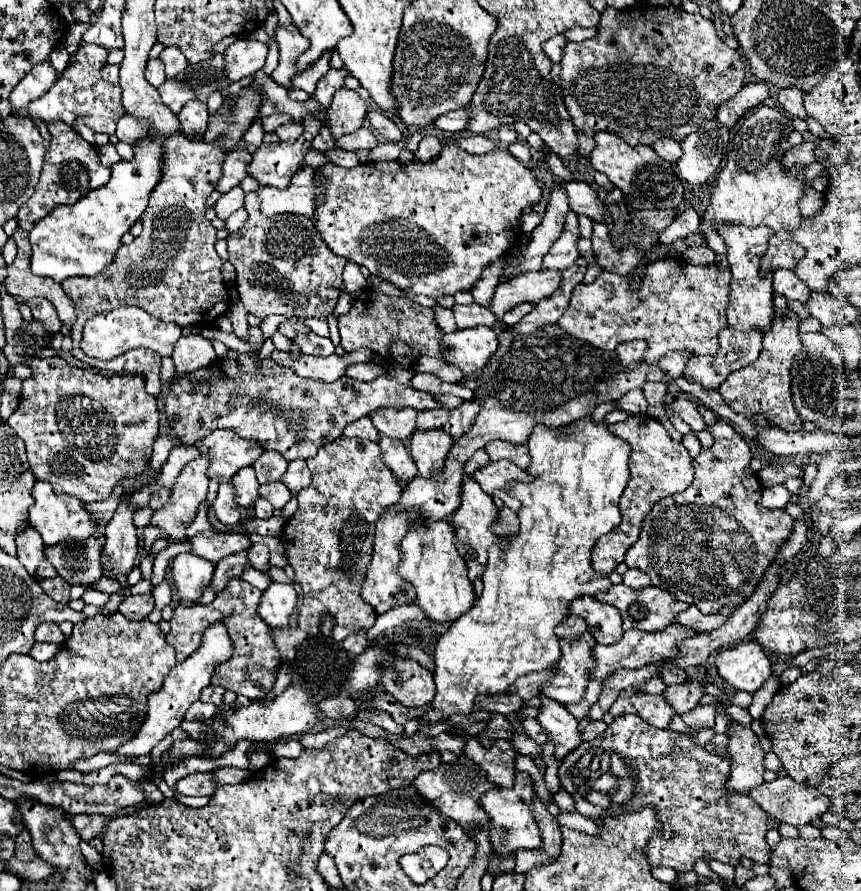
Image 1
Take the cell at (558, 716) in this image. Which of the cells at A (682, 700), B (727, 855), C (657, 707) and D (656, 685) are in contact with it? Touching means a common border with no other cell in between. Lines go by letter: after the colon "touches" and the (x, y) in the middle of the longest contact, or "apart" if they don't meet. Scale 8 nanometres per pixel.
A: apart
B: touches (571, 751)
C: apart
D: apart

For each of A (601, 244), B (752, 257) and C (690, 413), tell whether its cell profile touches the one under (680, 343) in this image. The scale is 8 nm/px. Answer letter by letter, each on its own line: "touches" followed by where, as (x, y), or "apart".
A: touches (616, 272)
B: touches (728, 295)
C: apart

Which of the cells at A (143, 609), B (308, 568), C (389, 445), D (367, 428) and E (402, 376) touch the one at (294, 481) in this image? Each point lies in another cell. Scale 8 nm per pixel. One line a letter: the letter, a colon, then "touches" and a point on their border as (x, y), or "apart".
A: apart
B: touches (310, 476)
C: apart
D: apart
E: touches (297, 458)

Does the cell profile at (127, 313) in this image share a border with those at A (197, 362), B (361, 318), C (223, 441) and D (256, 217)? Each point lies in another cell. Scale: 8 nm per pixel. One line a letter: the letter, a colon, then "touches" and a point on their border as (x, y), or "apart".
A: touches (174, 345)
B: apart
C: apart
D: apart

